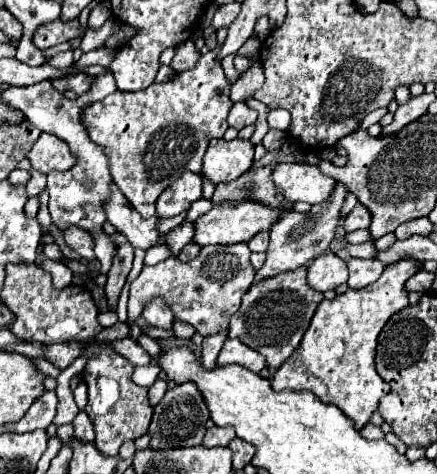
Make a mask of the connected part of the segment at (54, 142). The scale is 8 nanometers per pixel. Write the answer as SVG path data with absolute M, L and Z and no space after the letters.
M41 134L39 140L33 144L33 148L27 152L25 156L33 170L39 170L39 172L51 172L51 170L69 170L73 164L75 164L75 156L73 152L69 150L69 146L53 136L53 134Z

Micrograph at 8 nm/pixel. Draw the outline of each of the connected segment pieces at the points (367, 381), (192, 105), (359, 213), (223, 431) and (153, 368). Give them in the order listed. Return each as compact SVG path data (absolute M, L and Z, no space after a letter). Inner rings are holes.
M399 260L389 264L381 278L363 290L347 290L335 300L323 300L311 318L307 332L293 356L277 368L271 380L275 392L309 390L321 402L337 406L353 420L355 430L361 430L373 412L379 398L389 392L389 384L375 370L377 336L385 322L409 304L405 282L421 268L417 260Z
M215 48L213 52L203 54L201 60L199 60L191 70L179 72L171 82L165 82L165 84L157 84L157 82L153 82L149 88L139 90L139 92L119 92L119 90L117 90L117 92L113 92L113 94L109 94L107 98L103 98L101 102L91 104L91 106L85 110L87 132L89 132L91 140L97 142L97 144L105 150L105 154L109 156L109 166L111 166L111 174L113 174L115 184L119 186L119 190L127 196L127 200L133 204L133 208L135 208L143 218L149 218L149 216L155 214L155 200L157 200L157 196L159 196L159 194L161 194L173 180L177 180L177 176L181 176L181 174L187 172L187 170L189 170L189 172L195 172L195 174L201 174L203 154L205 154L205 150L207 150L209 140L211 140L211 138L223 138L223 134L225 134L225 130L227 130L227 114L229 114L231 106L233 106L233 102L229 100L229 88L231 88L231 84L229 84L229 80L227 80L225 74L223 74L221 62L217 64L217 60L215 60L215 58L217 58L217 52L219 52L219 48Z
M357 204L357 206L349 212L349 216L345 218L343 228L345 228L345 232L353 232L353 230L357 230L357 228L369 228L369 224L371 224L371 214L369 214L361 204Z
M213 426L211 430L207 430L207 432L205 432L203 446L207 446L207 448L215 448L215 446L227 446L227 444L229 444L233 438L235 438L233 428L229 428L229 426L223 426L223 428Z
M151 362L151 364L145 364L145 366L135 366L131 380L133 380L135 384L143 386L143 388L151 388L153 382L157 380L159 372L161 372L161 368L159 368L157 364L153 364L153 362Z

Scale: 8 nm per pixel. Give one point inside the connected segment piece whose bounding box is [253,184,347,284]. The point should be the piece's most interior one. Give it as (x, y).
(296, 239)

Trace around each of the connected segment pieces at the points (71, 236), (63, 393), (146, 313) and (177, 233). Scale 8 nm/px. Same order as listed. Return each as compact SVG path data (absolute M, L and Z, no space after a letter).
M71 226L63 232L65 236L65 242L69 248L73 248L77 254L81 254L85 260L93 262L95 260L95 254L93 254L93 238L89 232L77 228L77 226Z
M87 355L79 356L56 378L57 386L55 392L58 398L58 406L57 416L55 416L53 422L55 422L57 426L61 426L61 424L65 424L65 422L71 422L73 416L79 414L79 408L77 408L77 404L75 404L75 400L73 400L73 392L70 389L70 380L74 375L83 371L87 359Z
M153 298L141 312L141 316L145 318L145 322L149 326L157 326L157 328L163 328L163 330L171 330L171 324L173 324L173 312L167 308L165 300L161 298Z
M185 220L177 228L173 228L169 234L165 234L165 244L171 250L171 256L177 256L181 252L181 248L193 240L193 232L195 232L193 222Z

